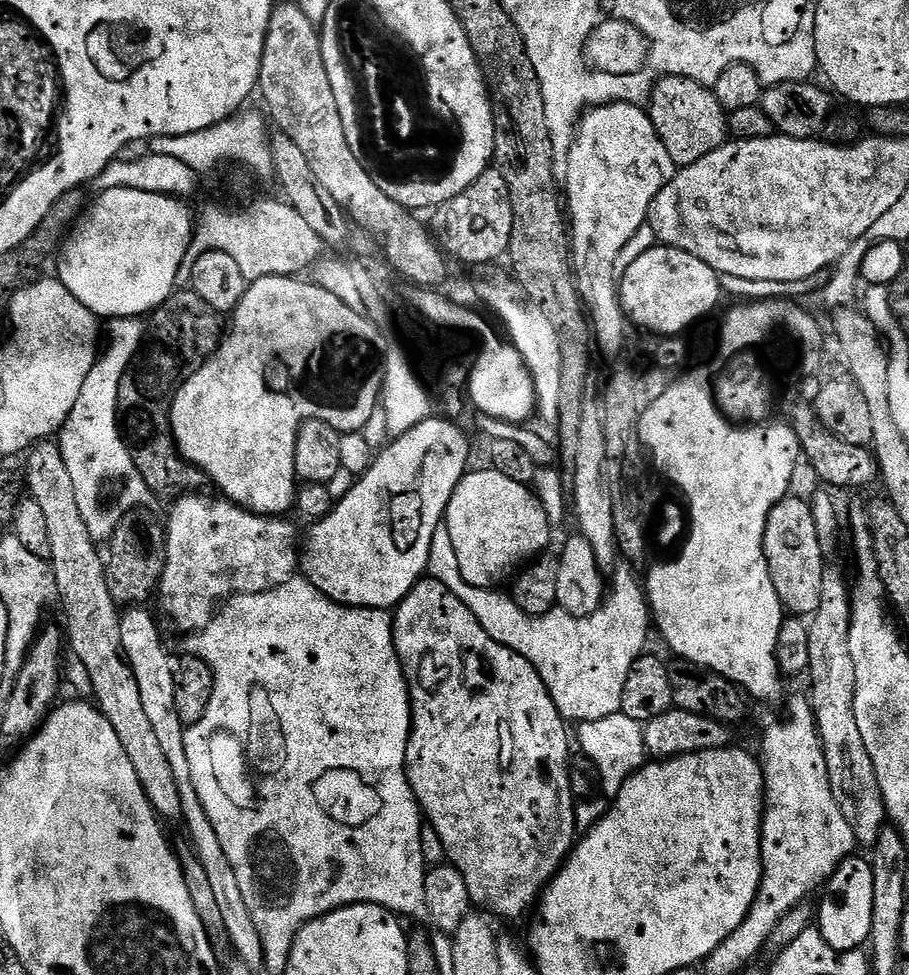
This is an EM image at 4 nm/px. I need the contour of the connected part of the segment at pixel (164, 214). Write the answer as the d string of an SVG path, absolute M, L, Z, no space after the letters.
M115 188L114 190L106 190L99 193L95 197L96 201L87 205L86 211L77 219L74 227L71 229L70 235L63 241L62 247L59 249L60 256L60 273L58 279L60 283L66 286L66 290L70 290L70 294L74 294L74 298L78 298L78 302L82 302L82 306L86 306L91 310L97 318L119 318L122 316L131 316L133 318L144 318L158 307L162 302L166 302L166 298L172 295L178 284L180 267L186 262L186 250L192 244L192 234L194 231L194 212L187 208L183 199L175 196L163 196L162 194L150 194L142 190L132 190L130 188Z

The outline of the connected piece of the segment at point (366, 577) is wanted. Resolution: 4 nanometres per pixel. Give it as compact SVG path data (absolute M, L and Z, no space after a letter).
M445 418L446 420L436 419L423 420L418 426L414 426L414 430L399 433L391 443L379 449L372 465L364 471L363 476L355 481L356 485L341 500L339 497L333 503L332 512L328 516L320 518L311 525L313 528L309 530L308 537L305 540L303 537L302 555L298 560L299 571L302 573L303 579L309 580L319 592L326 594L334 602L347 604L350 608L383 608L392 610L395 609L396 605L402 603L406 598L406 594L410 594L410 590L422 579L422 574L427 573L430 542L434 538L434 530L438 530L438 526L445 523L448 503L458 486L458 482L469 471L468 455L472 452L471 446L468 445L467 434L458 425L451 424L450 421L452 420L448 418Z

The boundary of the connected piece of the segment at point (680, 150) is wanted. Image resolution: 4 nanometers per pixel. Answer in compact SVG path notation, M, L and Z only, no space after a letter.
M663 76L652 87L646 111L654 122L654 130L658 130L658 138L662 138L666 150L670 150L670 158L680 168L698 162L698 158L706 158L706 154L718 150L730 136L728 113L712 93L711 87L690 78Z

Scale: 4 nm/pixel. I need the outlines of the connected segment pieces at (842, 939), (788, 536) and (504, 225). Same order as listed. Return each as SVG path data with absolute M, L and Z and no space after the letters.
M859 854L848 856L828 879L824 897L818 900L818 927L822 938L839 952L864 948L869 943L874 922L874 874L872 865Z
M789 494L778 502L778 506L774 506L774 510L770 510L764 535L764 553L781 604L793 617L812 617L822 602L822 574L826 561L818 542L812 506L805 497L803 500L800 496Z
M495 166L487 168L462 194L440 204L431 216L430 228L440 248L464 264L492 264L507 253L514 230L514 206L510 206L510 186Z

